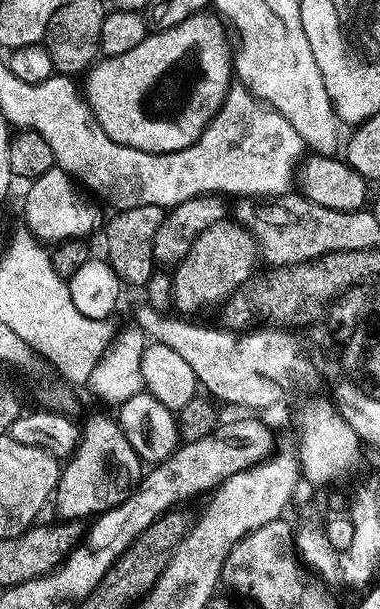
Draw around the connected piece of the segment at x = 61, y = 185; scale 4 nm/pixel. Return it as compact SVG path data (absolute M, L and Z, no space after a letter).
M59 169L46 173L46 177L35 180L24 203L24 215L29 229L44 245L59 245L73 241L84 241L100 227L100 211L95 202L87 203L80 194L81 188L75 179Z

